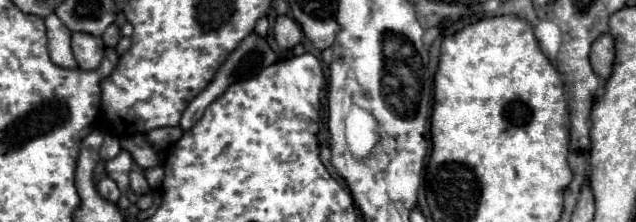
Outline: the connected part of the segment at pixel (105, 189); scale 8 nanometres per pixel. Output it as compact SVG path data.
M109 177L101 179L101 181L97 183L97 189L99 189L101 197L105 197L107 201L113 201L113 203L117 203L117 201L119 201L119 197L121 197L121 191L119 191L117 183L115 183L113 179L109 179Z

